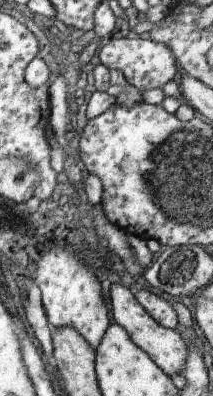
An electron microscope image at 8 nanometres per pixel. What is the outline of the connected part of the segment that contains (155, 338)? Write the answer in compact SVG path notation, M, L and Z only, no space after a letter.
M114 284L111 287L110 298L111 310L114 310L115 322L124 326L130 334L130 337L134 339L134 342L139 347L142 347L171 378L173 378L175 374L181 374L186 366L190 348L187 342L184 342L184 338L179 330L168 329L157 322L155 318L147 312L146 307L138 301L137 296L133 295L125 286Z

